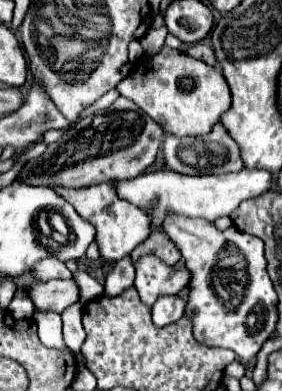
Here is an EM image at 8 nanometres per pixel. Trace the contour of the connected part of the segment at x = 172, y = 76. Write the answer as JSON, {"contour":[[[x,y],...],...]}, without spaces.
{"contour":[[[162,47],[150,59],[142,61],[144,69],[122,79],[116,89],[122,97],[134,101],[146,115],[150,115],[166,133],[178,137],[204,135],[220,121],[220,115],[230,107],[230,89],[220,69],[186,55],[180,49]]]}

